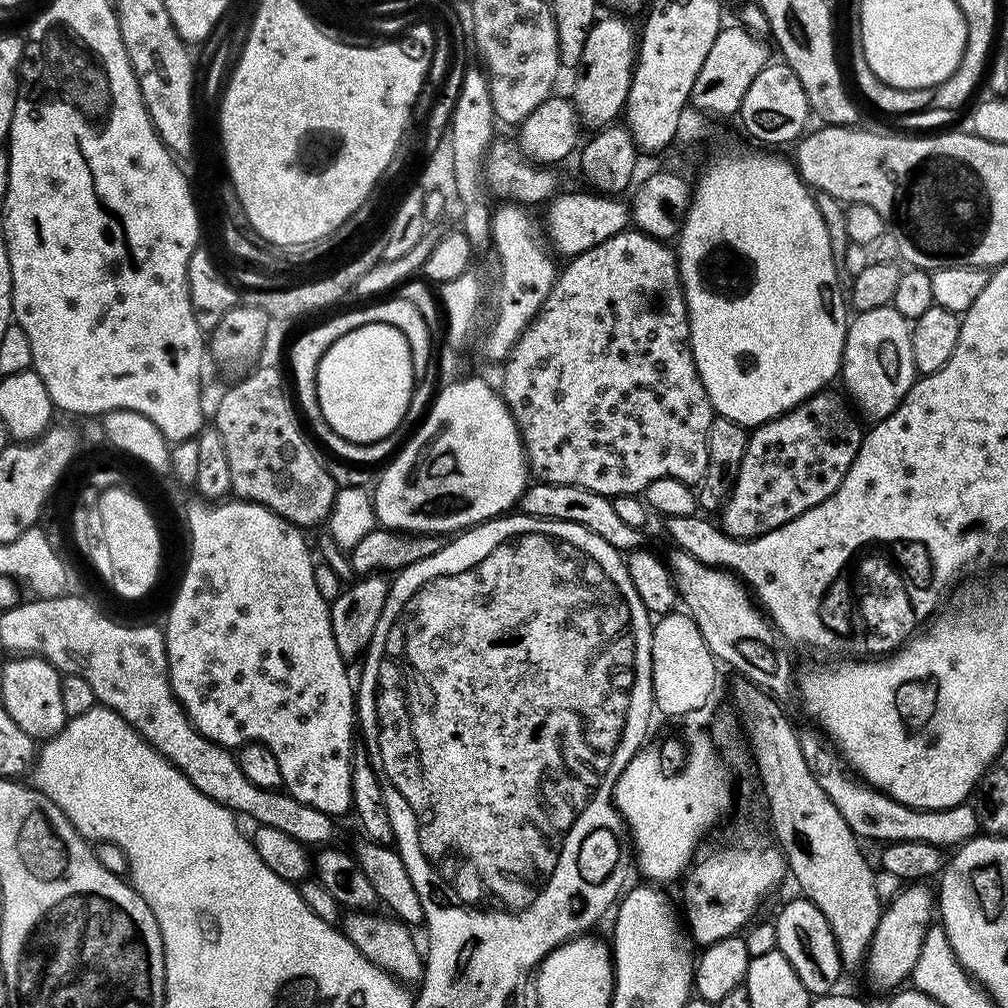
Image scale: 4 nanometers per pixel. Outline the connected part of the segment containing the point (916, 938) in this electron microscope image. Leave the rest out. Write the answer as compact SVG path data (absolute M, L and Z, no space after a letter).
M912 882L904 888L880 913L878 930L874 930L874 938L868 947L866 969L868 980L876 988L892 988L896 990L900 984L911 977L914 962L918 962L918 954L922 954L922 942L934 920L934 892L924 882Z

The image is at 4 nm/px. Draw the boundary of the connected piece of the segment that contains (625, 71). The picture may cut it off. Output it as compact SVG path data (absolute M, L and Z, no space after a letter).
M608 14L608 17L597 19L595 26L590 30L590 38L586 38L586 50L582 54L576 76L576 89L570 92L570 99L576 105L576 113L580 116L581 125L585 129L599 130L607 128L609 124L617 119L616 116L625 111L632 85L632 70L636 67L636 57L638 55L638 36L627 24L627 19L621 18L616 14Z

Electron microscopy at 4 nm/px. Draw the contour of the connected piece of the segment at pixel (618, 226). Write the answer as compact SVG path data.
M583 190L583 191L584 192L561 191L559 194L553 196L551 200L547 201L546 209L548 208L548 213L545 214L544 220L542 216L542 228L543 231L546 233L547 243L551 245L551 247L555 249L557 253L559 253L558 251L560 251L561 254L564 255L564 258L571 258L577 256L578 254L582 254L586 250L590 250L594 246L598 246L598 242L606 242L606 238L614 238L614 234L618 234L619 232L625 231L625 229L627 229L630 224L630 208L629 205L625 203L625 201L624 204L622 201L620 201L623 199L617 198L615 195L612 194L597 194L595 191L592 190Z

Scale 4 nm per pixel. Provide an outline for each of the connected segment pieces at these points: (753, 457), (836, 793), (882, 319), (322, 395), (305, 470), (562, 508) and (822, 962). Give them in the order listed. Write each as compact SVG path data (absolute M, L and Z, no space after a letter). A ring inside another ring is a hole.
M832 391L815 392L786 414L749 431L746 454L742 454L742 466L738 466L736 484L719 513L718 524L726 535L733 536L735 540L753 540L762 534L770 534L770 530L786 526L786 522L806 514L806 510L818 506L818 502L826 502L826 498L830 498L830 494L842 486L842 478L846 478L846 470L850 470L860 443L864 441L864 432L849 401Z
M819 731L799 733L802 758L814 774L814 782L822 786L826 798L838 806L838 814L846 818L850 830L861 841L880 840L889 844L918 842L933 844L941 850L955 850L967 840L973 840L981 831L980 814L971 803L965 802L949 808L914 808L911 803L890 798L871 784L864 783L859 776L846 767L837 749Z
M893 305L859 312L851 319L844 340L840 378L863 419L875 422L888 417L912 388L917 374L909 321Z
M367 324L358 330L350 330L350 334L338 338L338 342L334 342L334 346L330 346L330 350L326 350L326 354L318 366L318 378L316 379L318 402L320 403L322 414L326 418L326 422L330 422L330 426L334 426L334 430L339 436L346 438L355 444L375 445L382 438L393 435L393 433L397 431L395 428L403 422L404 415L407 414L408 407L412 404L412 380L414 381L412 351L406 342L406 338L394 326L386 326L385 324Z
M253 367L247 374L241 375L237 379L241 380L230 385L216 404L214 427L221 434L226 448L232 483L231 495L266 506L286 522L295 524L301 530L309 530L308 528L314 527L315 524L323 525L327 521L334 506L338 483L336 484L335 478L324 469L323 462L316 457L316 452L312 449L313 441L302 427L302 420L285 373L283 376L276 368L260 367Z
M529 483L520 495L519 511L526 516L539 520L557 520L558 522L574 522L578 526L586 526L598 538L606 538L610 546L621 550L635 550L641 547L641 529L626 526L618 514L614 514L612 500L602 494L594 494L594 490L582 490L582 486L562 486L561 484Z
M795 898L774 917L778 930L777 949L790 962L790 966L798 974L802 984L813 997L827 996L840 980L842 965L840 951L836 945L834 934L830 930L830 922L822 918L822 910L803 898Z

